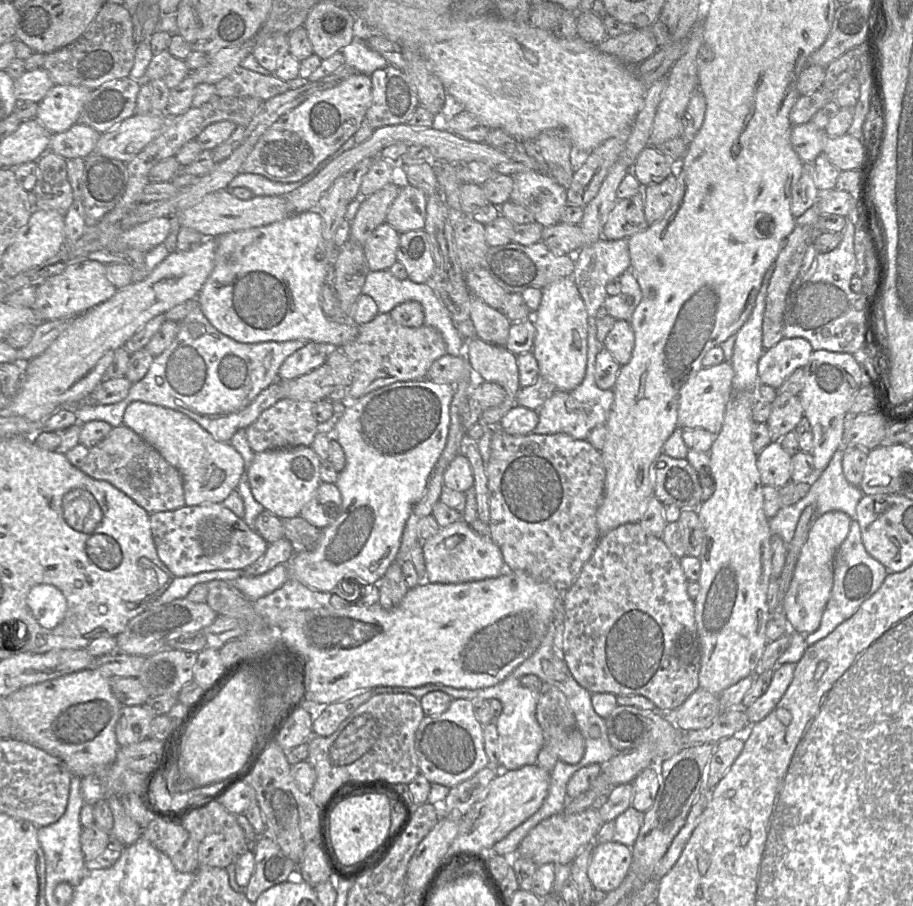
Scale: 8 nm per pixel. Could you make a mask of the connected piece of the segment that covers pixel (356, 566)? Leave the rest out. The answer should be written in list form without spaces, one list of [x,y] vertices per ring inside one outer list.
[[[425,378],[420,380],[395,382],[391,385],[371,391],[354,402],[349,402],[343,414],[338,418],[334,428],[331,432],[327,433],[330,440],[334,438],[341,445],[346,459],[345,467],[339,472],[337,481],[335,482],[342,497],[341,512],[332,524],[321,530],[318,544],[313,550],[294,553],[293,557],[286,564],[288,566],[289,578],[296,579],[305,586],[320,592],[330,592],[344,580],[355,580],[364,591],[365,585],[377,584],[385,574],[389,565],[396,560],[405,524],[412,509],[423,497],[429,476],[446,447],[451,422],[450,407],[454,394],[455,385],[437,383]]]

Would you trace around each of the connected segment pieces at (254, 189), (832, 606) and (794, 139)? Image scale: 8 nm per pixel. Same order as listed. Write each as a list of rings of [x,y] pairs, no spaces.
[[[354,136],[349,138],[337,151],[320,162],[318,166],[307,176],[299,181],[291,183],[280,183],[271,181],[268,178],[254,173],[239,173],[228,185],[228,189],[245,187],[248,188],[254,196],[281,196],[297,189],[303,184],[313,179],[324,167],[326,167],[335,158],[342,155],[344,152],[354,148],[356,142]]]
[[[851,520],[848,535],[834,556],[833,585],[829,600],[822,614],[819,628],[805,636],[807,645],[810,646],[826,637],[839,624],[850,618],[860,605],[878,590],[887,574],[886,568],[866,551],[858,522]]]
[[[811,121],[792,126],[791,145],[803,163],[813,163],[822,153],[824,135],[824,130],[816,127]]]

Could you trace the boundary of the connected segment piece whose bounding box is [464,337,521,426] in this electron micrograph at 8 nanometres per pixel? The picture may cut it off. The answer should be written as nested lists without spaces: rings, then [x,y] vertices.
[[[476,337],[466,341],[464,356],[479,381],[495,382],[506,391],[505,400],[499,406],[484,410],[479,421],[487,426],[497,426],[516,405],[516,396],[521,388],[517,356],[505,346],[490,344]]]

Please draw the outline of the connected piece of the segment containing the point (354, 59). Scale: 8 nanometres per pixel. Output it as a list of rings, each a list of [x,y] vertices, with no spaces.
[[[357,35],[341,52],[345,57],[347,66],[353,67],[359,73],[368,76],[371,76],[377,69],[382,69],[389,65],[381,54],[369,48],[366,41]]]

